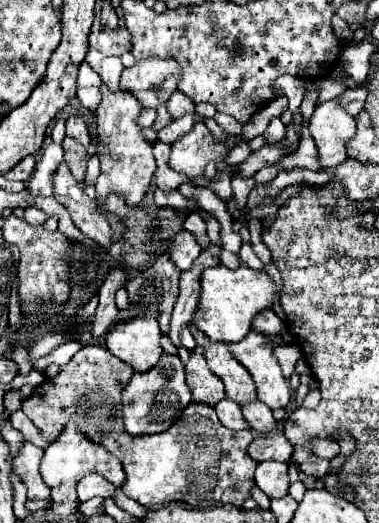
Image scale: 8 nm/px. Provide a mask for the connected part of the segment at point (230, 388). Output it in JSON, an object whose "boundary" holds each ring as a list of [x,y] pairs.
{"boundary":[[[190,326],[190,332],[192,332],[196,344],[204,348],[204,358],[208,362],[208,368],[224,382],[226,398],[232,398],[240,406],[244,402],[258,400],[252,376],[240,362],[236,362],[236,358],[228,352],[228,346],[222,342],[212,342],[196,326]]]}

